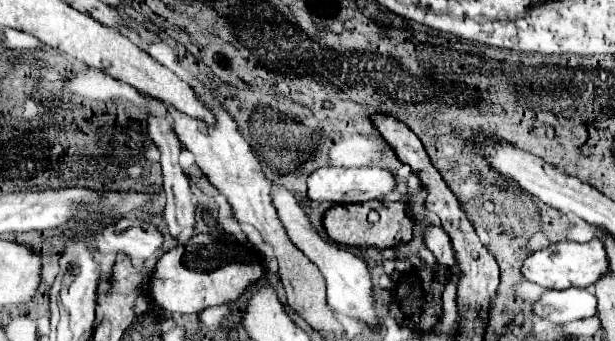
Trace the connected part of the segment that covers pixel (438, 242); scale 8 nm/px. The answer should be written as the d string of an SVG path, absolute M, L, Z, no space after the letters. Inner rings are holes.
M429 223L423 231L423 241L425 241L427 249L435 255L435 259L441 265L447 265L457 275L457 265L455 265L455 257L453 257L453 249L451 249L451 241L449 241L447 233L441 227Z

